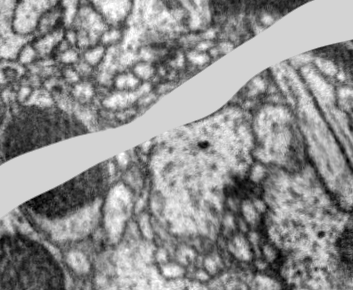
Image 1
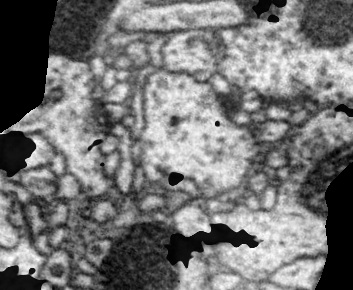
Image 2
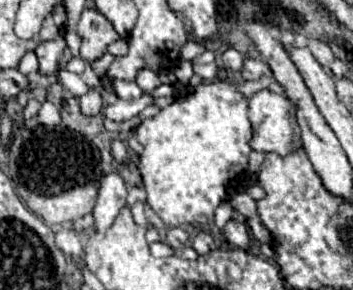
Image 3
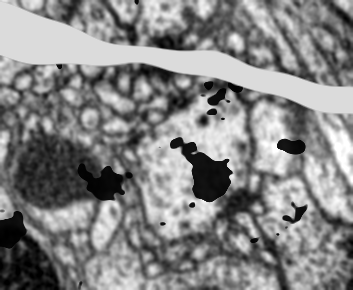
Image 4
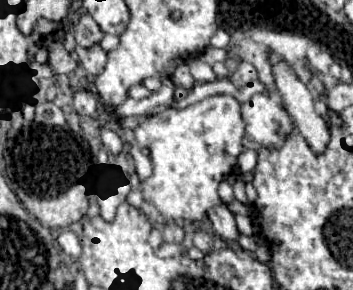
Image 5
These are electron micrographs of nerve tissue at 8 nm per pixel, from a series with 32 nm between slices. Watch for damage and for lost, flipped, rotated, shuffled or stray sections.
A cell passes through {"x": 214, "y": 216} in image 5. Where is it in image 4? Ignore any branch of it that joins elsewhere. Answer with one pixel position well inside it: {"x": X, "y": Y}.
{"x": 239, "y": 240}

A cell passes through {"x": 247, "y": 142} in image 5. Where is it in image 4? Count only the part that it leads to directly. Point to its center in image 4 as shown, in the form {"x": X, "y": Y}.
{"x": 274, "y": 133}

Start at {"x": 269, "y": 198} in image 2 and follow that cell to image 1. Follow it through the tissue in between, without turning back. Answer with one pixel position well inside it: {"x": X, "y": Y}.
{"x": 173, "y": 270}

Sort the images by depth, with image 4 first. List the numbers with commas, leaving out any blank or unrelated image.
4, 3, 1, 2, 5

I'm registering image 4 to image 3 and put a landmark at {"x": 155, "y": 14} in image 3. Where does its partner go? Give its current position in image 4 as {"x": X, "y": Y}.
{"x": 156, "y": 9}

